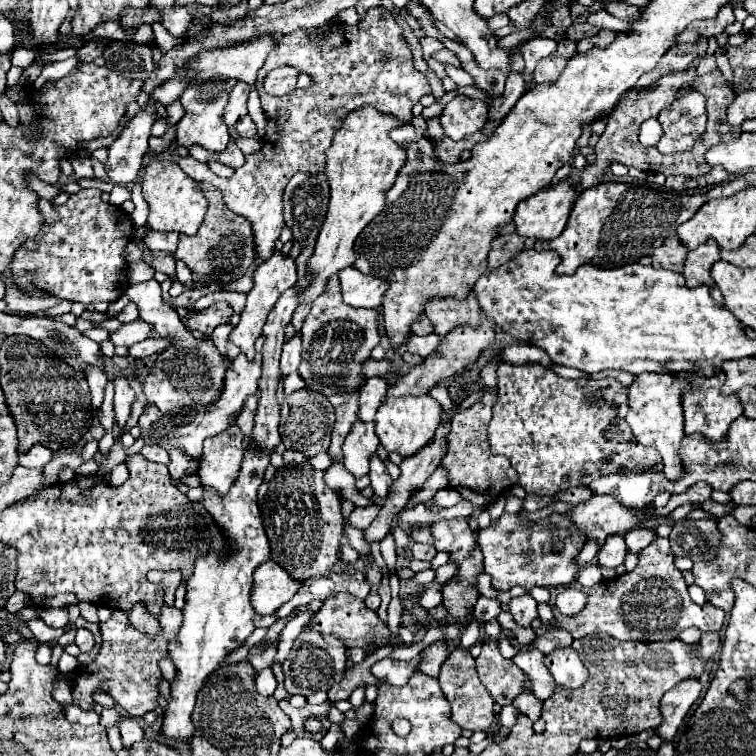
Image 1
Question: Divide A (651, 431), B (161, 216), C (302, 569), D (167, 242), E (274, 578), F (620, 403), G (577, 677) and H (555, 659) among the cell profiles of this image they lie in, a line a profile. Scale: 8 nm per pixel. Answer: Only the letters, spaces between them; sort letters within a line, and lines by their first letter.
A
B
C
D
E
F
G H

